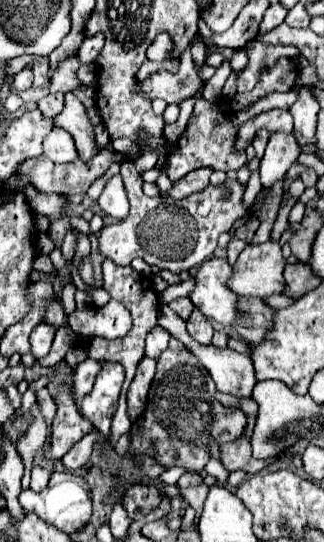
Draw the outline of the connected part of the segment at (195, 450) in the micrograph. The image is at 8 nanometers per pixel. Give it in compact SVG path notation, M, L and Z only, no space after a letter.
M170 338L168 348L162 352L162 356L158 358L158 364L156 364L156 378L154 378L152 390L148 394L148 406L146 406L144 418L130 430L130 452L146 454L146 456L156 454L156 462L164 464L166 468L184 466L184 468L192 468L192 470L204 470L204 466L210 458L206 442L208 440L216 440L218 444L232 442L242 436L244 428L246 428L246 416L242 414L242 410L224 408L216 400L216 386L214 386L208 370L204 370L204 366L200 366L196 356L190 350L186 350L186 346L182 342L178 342L176 338Z

